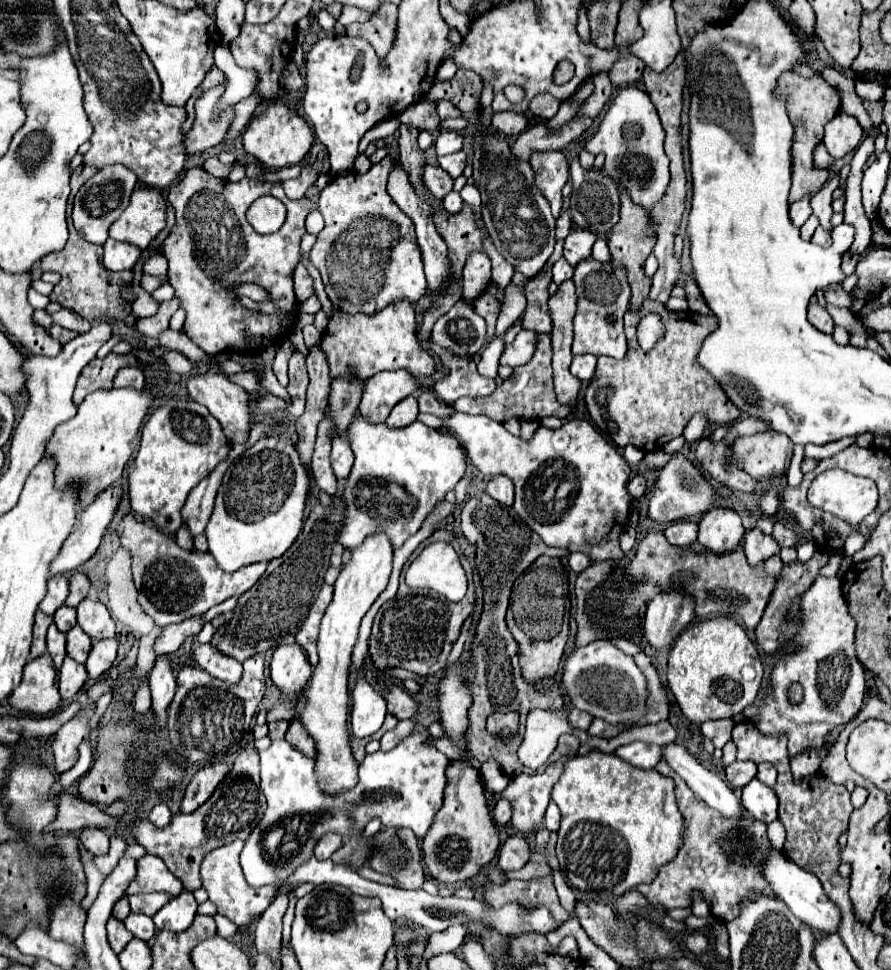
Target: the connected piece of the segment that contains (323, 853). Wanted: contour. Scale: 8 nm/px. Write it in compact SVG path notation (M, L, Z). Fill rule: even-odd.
M326 834L326 836L322 836L322 840L318 840L318 844L314 848L314 856L318 860L326 860L338 848L342 848L342 836L338 836L338 834Z

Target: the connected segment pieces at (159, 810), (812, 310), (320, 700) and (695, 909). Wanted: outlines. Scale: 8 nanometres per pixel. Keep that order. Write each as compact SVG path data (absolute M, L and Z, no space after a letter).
M156 804L156 806L150 810L150 814L148 814L148 820L150 820L154 826L158 826L158 828L166 826L166 824L170 822L170 818L172 818L172 814L170 814L170 810L168 810L166 804Z
M810 304L810 306L808 306L808 320L810 320L810 324L812 324L814 328L818 328L818 330L822 330L822 332L826 332L826 334L830 334L832 328L834 328L832 316L830 316L828 310L826 310L824 306L820 306L820 304Z
M384 532L368 536L358 548L352 550L352 558L340 570L340 576L334 584L334 598L322 618L320 636L318 636L320 662L310 680L312 684L308 690L308 706L302 712L302 724L306 726L308 734L316 740L318 746L316 772L320 776L322 788L326 788L326 792L330 794L340 792L342 788L352 788L358 782L356 776L358 764L352 758L350 734L346 728L350 654L358 636L358 626L362 616L368 612L368 608L374 604L374 600L382 594L382 590L388 584L392 572L392 558L394 558L394 546Z
M694 890L692 894L690 894L690 908L692 908L692 914L696 914L696 916L706 916L710 910L708 910L708 904L706 904L706 900L702 898L702 892L698 892L698 890Z

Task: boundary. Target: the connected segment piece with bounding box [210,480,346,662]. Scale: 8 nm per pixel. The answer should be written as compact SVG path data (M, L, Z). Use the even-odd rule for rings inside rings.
M340 480L338 492L332 496L332 504L328 508L316 504L310 510L298 540L286 550L284 556L268 562L262 580L258 580L258 584L254 584L250 592L238 598L228 624L220 626L212 636L210 644L218 652L244 662L254 654L262 654L270 648L276 648L276 644L280 644L286 636L296 634L296 630L308 616L312 600L318 596L324 584L324 574L330 568L332 544L338 542L340 528L344 528L346 512L346 502L342 498L344 486L346 480Z

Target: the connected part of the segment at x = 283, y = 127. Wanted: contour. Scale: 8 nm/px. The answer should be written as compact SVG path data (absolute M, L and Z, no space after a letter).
M272 102L266 104L246 126L246 132L242 136L244 140L244 150L258 158L258 162L270 170L286 168L292 164L298 164L310 150L314 136L310 126L302 116L298 116L294 110L290 110L282 102Z

